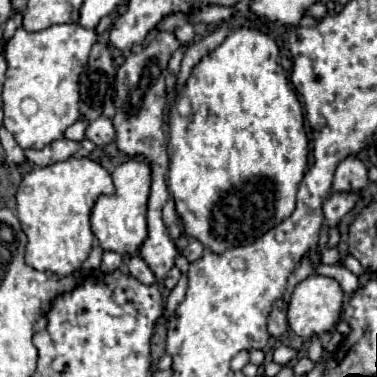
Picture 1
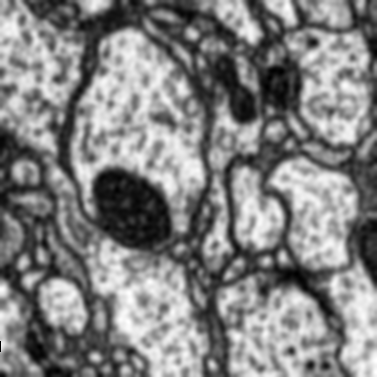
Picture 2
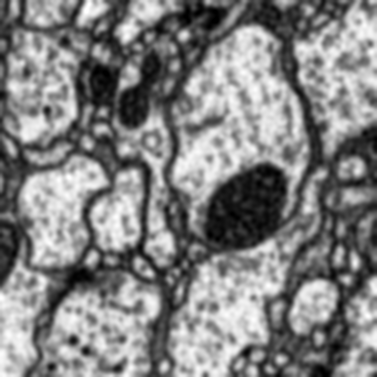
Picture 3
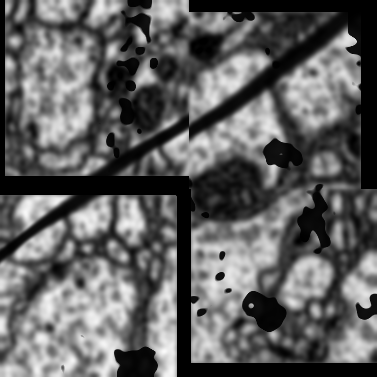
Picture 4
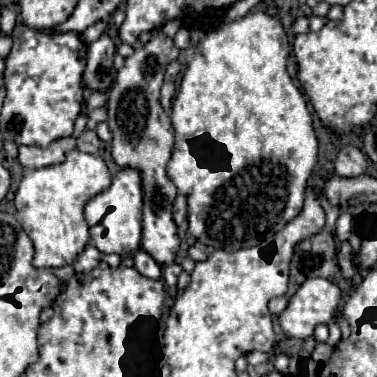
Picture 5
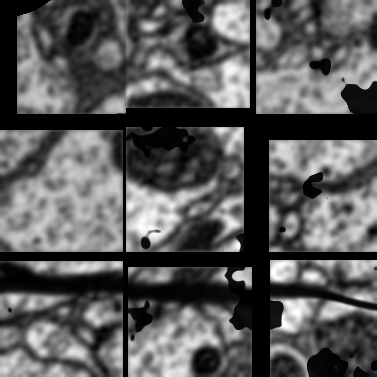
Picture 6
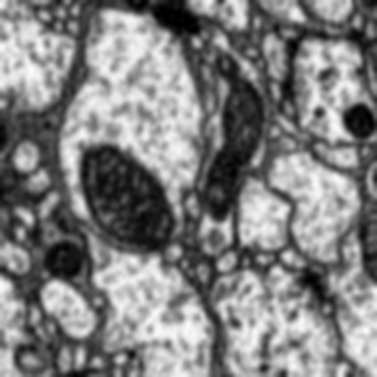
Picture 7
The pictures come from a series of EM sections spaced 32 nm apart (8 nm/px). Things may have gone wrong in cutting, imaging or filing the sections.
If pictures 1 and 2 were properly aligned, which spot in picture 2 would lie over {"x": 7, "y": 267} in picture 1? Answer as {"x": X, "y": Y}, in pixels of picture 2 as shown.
{"x": 369, "y": 267}

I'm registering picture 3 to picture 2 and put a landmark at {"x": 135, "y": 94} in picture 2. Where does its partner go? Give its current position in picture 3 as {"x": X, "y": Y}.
{"x": 241, "y": 94}

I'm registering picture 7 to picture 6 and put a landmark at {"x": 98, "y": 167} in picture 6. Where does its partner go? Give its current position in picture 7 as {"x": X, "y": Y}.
{"x": 107, "y": 132}

